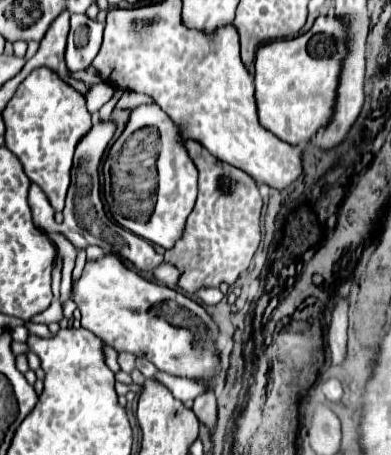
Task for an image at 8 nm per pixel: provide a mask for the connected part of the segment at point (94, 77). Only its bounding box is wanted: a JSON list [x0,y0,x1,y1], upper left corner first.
[71,67,102,84]

